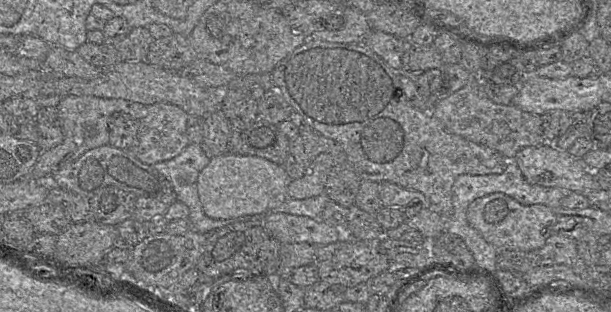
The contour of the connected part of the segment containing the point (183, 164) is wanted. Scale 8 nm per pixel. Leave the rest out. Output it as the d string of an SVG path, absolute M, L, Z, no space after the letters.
M189 144L177 157L153 165L159 173L161 173L171 182L173 189L176 193L177 201L184 203L189 208L189 219L192 223L192 230L204 234L214 229L221 228L236 222L263 222L265 214L244 215L230 219L212 219L204 213L198 195L197 180L200 172L210 163L210 161L211 159L205 154L201 145Z

